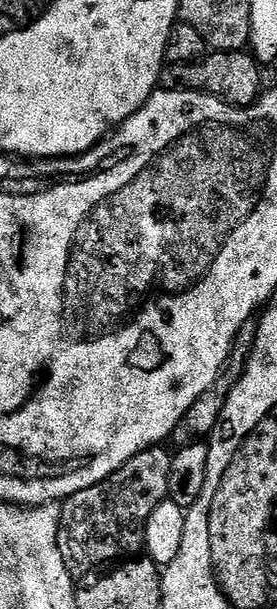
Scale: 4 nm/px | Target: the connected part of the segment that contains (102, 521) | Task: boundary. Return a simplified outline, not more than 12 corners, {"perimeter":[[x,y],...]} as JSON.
{"perimeter":[[161,449],[64,500],[57,541],[97,567],[144,548]]}

